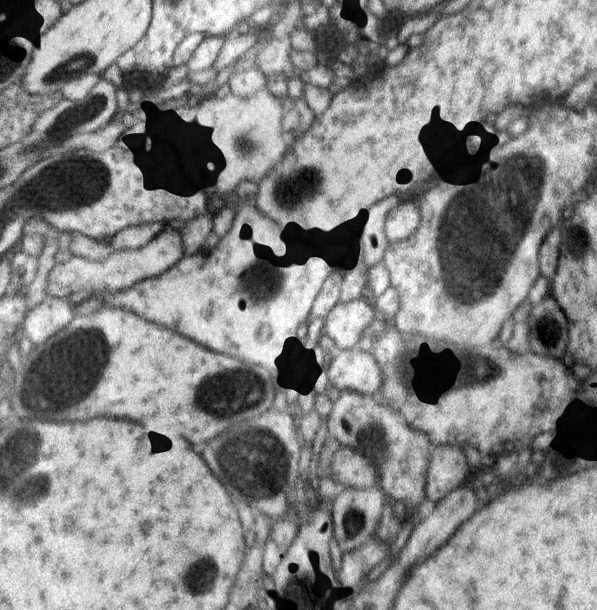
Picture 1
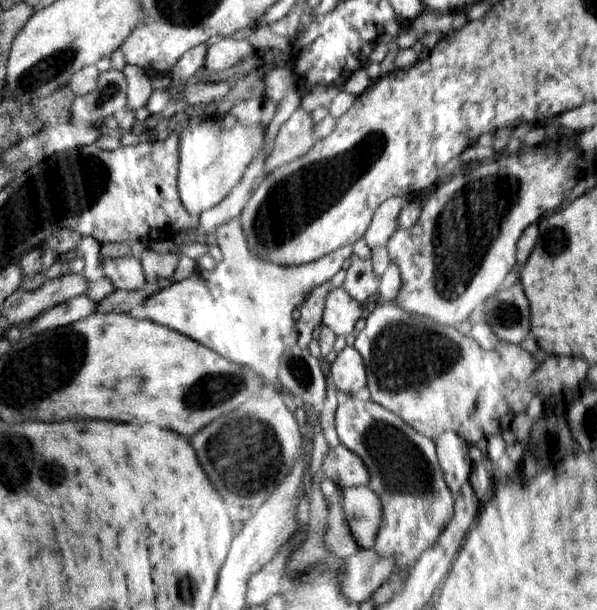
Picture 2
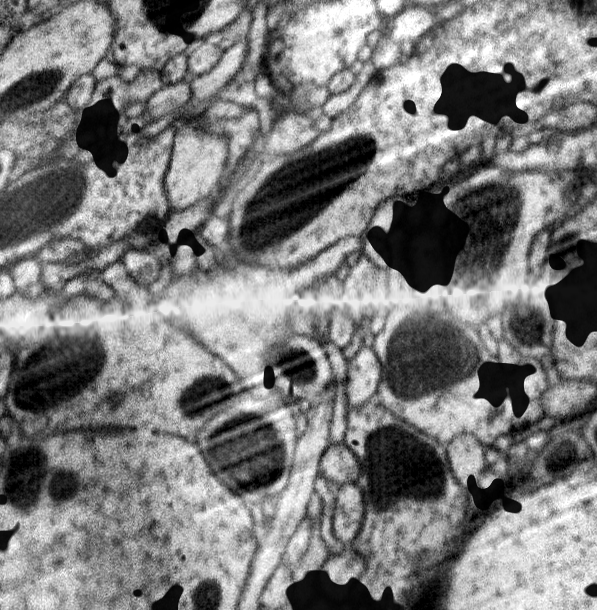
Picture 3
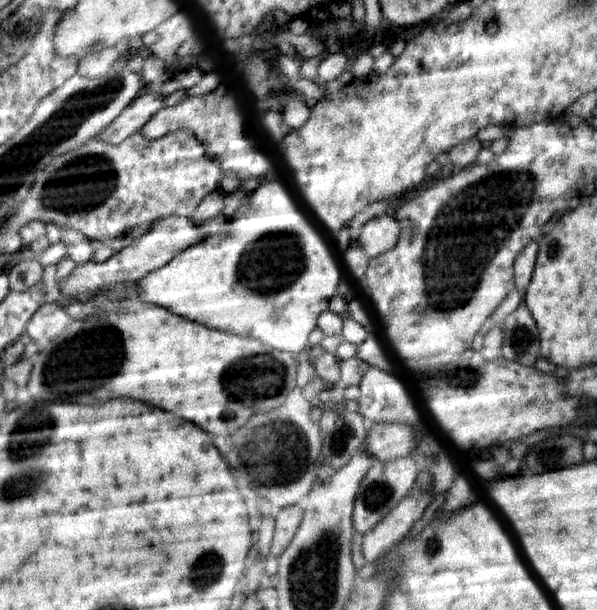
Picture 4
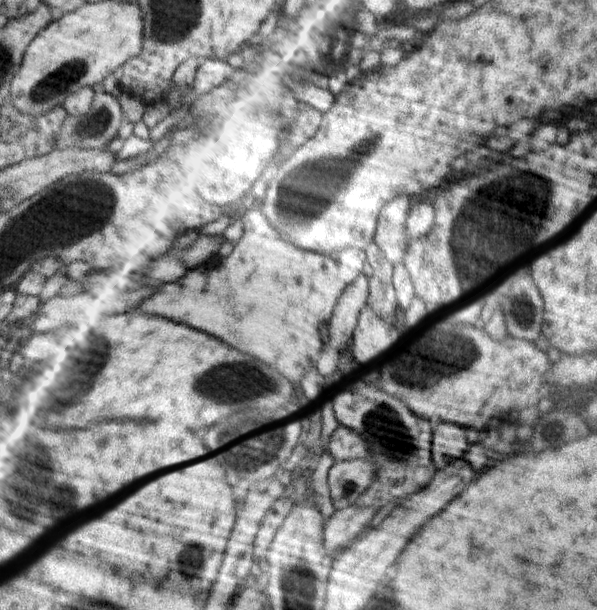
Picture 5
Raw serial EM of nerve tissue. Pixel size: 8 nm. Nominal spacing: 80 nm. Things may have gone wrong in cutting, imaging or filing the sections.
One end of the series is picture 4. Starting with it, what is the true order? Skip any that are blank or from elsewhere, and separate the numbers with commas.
4, 1, 5, 2, 3

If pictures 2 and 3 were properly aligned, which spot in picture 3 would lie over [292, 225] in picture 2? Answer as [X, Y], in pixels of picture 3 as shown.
[286, 214]

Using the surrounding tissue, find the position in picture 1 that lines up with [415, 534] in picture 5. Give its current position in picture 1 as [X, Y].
[416, 585]

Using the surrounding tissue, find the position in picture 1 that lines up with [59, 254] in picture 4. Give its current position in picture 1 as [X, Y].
[51, 245]

